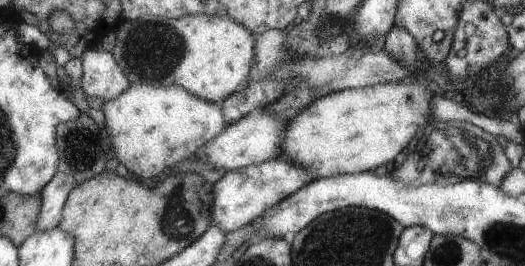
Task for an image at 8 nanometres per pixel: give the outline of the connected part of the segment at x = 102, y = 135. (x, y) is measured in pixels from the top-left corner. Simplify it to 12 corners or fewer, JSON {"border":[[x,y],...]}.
{"border":[[86,112],[56,125],[58,166],[36,231],[52,230],[74,186],[112,165],[108,128]]}

